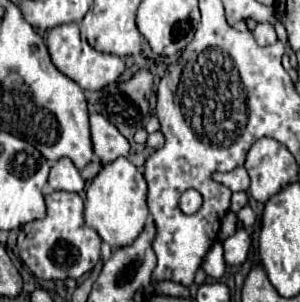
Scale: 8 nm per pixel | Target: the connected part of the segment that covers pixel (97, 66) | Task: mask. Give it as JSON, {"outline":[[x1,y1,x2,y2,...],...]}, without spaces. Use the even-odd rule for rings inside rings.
{"outline":[[61,24,49,30,47,34,47,46,53,64,59,72,69,76,73,82,77,82,83,90,97,91,105,88,107,84,115,82,121,72,125,70,125,64,119,56,97,52,84,40,81,39,79,26,77,24]]}

